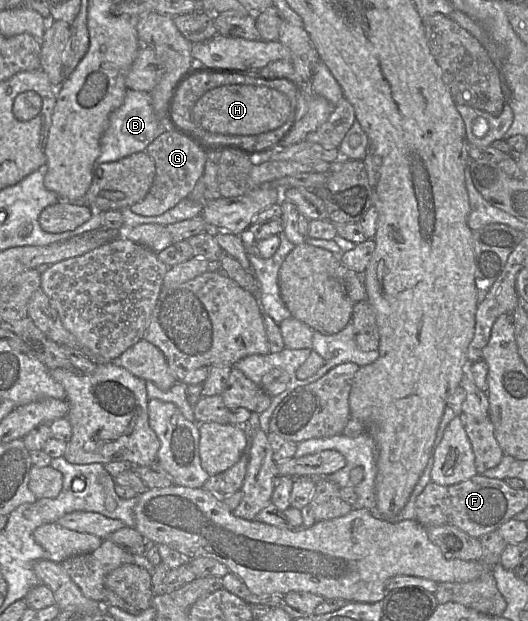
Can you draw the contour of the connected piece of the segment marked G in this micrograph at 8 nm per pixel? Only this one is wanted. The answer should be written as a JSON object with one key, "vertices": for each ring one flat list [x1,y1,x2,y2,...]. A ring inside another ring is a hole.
{"vertices":[[170,130,155,138,145,152,154,161,155,177,144,199,129,208,141,216,158,216,188,197,203,174,206,153,190,139]]}

